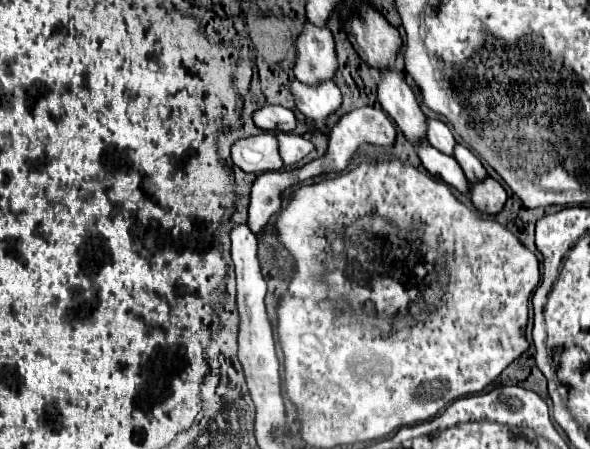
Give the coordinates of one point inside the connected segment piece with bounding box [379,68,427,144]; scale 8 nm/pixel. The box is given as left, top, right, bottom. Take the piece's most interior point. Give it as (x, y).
(396, 97)

